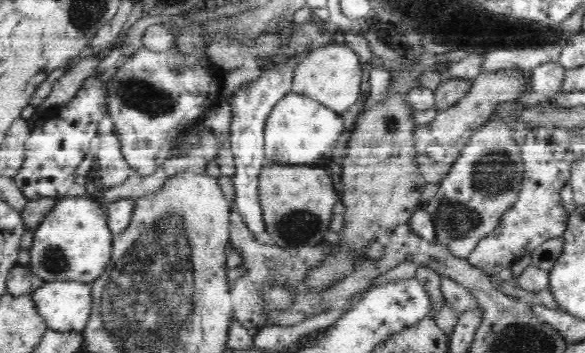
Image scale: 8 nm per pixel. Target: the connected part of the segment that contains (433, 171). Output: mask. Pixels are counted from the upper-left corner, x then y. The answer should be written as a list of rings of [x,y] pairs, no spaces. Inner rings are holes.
[[[498,69],[494,72],[480,72],[473,80],[473,85],[467,91],[467,95],[459,103],[455,103],[449,109],[437,111],[436,117],[429,124],[416,124],[414,139],[417,140],[415,150],[420,155],[417,158],[418,168],[426,181],[434,184],[441,183],[441,179],[449,173],[449,169],[461,155],[461,151],[467,145],[467,141],[471,139],[471,135],[481,128],[485,121],[490,121],[490,117],[499,103],[518,99],[523,85],[525,85],[525,76],[517,74],[515,70]]]

